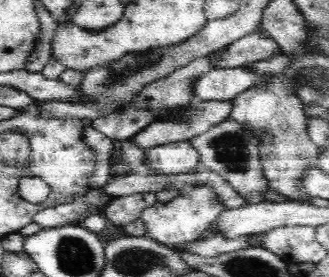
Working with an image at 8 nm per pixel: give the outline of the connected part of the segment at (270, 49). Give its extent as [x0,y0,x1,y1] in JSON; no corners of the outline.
[213,31,281,69]

